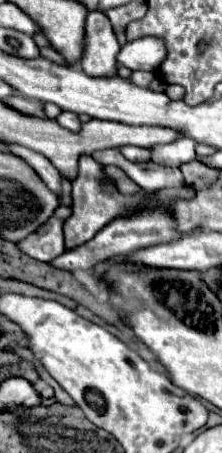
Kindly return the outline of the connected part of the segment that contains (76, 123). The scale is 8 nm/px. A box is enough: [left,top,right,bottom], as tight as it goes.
[55,111,81,133]

